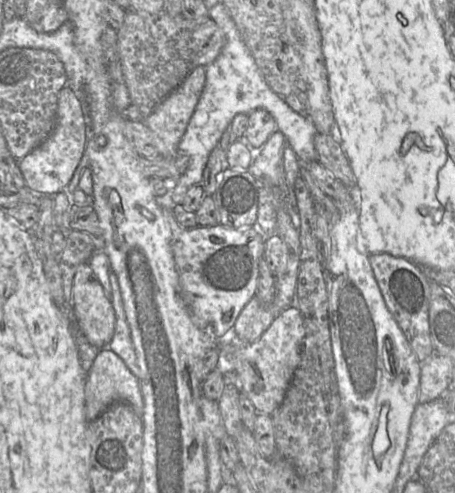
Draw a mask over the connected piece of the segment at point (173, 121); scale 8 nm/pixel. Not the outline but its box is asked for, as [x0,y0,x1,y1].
[144,66,206,157]

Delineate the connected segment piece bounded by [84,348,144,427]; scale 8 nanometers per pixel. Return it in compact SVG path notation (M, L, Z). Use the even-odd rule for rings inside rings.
M103 348L99 351L99 353L97 354L95 360L93 361L93 364L91 366L91 369L89 370L88 374L86 375L86 383L85 383L85 387L84 387L84 399L85 399L85 416L86 416L86 420L87 420L87 427L88 427L88 422L91 422L93 420L95 420L98 416L100 416L109 406L111 406L112 404L116 403L116 402L125 402L128 403L129 405L131 405L133 407L133 409L139 414L142 414L143 411L143 407L144 407L144 402L143 402L143 396L142 396L142 392L141 392L141 388L140 388L140 383L139 383L139 379L128 369L128 367L126 366L126 364L123 362L123 360L117 355L115 354L113 351L109 350L108 348Z

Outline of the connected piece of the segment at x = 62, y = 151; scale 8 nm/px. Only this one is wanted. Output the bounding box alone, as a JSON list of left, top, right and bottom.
[19,86,89,195]

